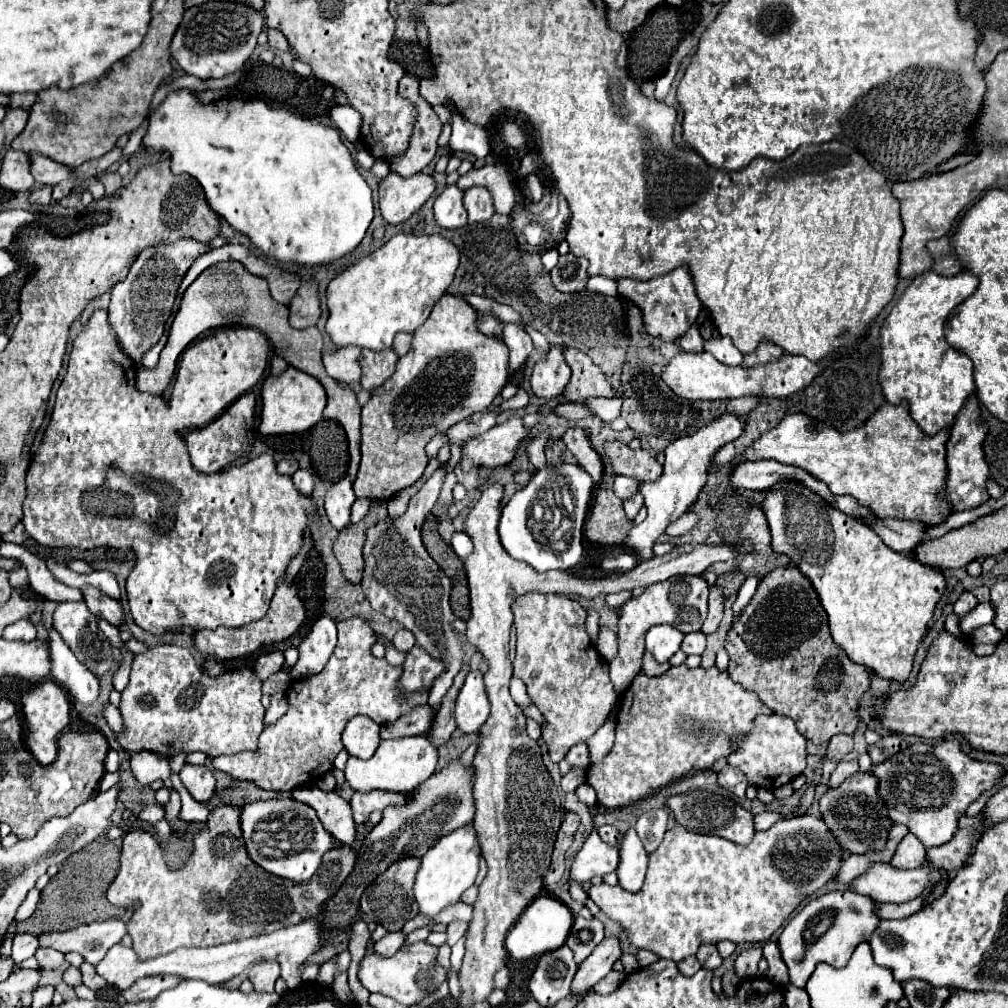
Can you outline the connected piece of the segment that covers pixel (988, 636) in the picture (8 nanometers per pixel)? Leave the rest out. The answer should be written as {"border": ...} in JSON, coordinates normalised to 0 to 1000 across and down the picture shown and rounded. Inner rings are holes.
{"border":[[[980,619],[968,623],[961,629],[961,635],[965,639],[987,639],[995,633],[994,628],[985,620]]]}

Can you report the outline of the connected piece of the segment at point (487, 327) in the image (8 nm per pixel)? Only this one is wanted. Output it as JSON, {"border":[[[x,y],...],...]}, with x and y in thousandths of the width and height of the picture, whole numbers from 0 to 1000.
{"border":[[[476,312],[476,321],[474,321],[476,329],[480,331],[488,331],[488,333],[498,333],[498,323],[496,319],[492,319],[488,313],[484,312]]]}

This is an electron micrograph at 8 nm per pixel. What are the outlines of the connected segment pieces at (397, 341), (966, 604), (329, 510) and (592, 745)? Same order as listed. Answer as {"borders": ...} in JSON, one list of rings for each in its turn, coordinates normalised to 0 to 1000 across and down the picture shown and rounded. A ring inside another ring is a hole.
{"borders":[[[[399,329],[399,331],[393,331],[389,345],[393,347],[395,353],[401,353],[401,351],[405,349],[405,345],[407,345],[407,337],[409,337],[409,331],[401,331],[401,329]]],[[[956,585],[956,587],[950,591],[948,599],[946,599],[946,607],[948,607],[950,611],[956,611],[956,609],[962,607],[968,599],[970,599],[970,595],[966,593],[966,589],[960,587],[960,585]]],[[[339,474],[333,480],[329,480],[329,484],[323,490],[323,510],[325,516],[329,518],[329,522],[337,528],[343,522],[347,522],[347,504],[351,500],[353,492],[349,486],[349,478],[347,474]]],[[[605,708],[599,716],[599,720],[595,724],[591,724],[591,728],[581,736],[583,744],[585,744],[585,752],[587,756],[595,756],[609,738],[609,726],[611,726],[611,716],[609,716],[609,708]]]]}

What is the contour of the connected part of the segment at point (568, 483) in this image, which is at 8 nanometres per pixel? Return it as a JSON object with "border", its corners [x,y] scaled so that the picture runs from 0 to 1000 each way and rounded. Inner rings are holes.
{"border":[[[536,425],[534,431],[526,435],[522,450],[526,458],[534,464],[534,470],[526,476],[524,482],[514,486],[510,494],[500,502],[496,510],[496,522],[494,522],[494,530],[500,546],[508,554],[528,562],[532,567],[565,565],[575,558],[577,522],[583,510],[587,482],[589,482],[583,468],[569,460],[565,460],[565,468],[546,468],[540,454],[542,438],[544,438],[544,431],[540,429],[540,425]]]}

